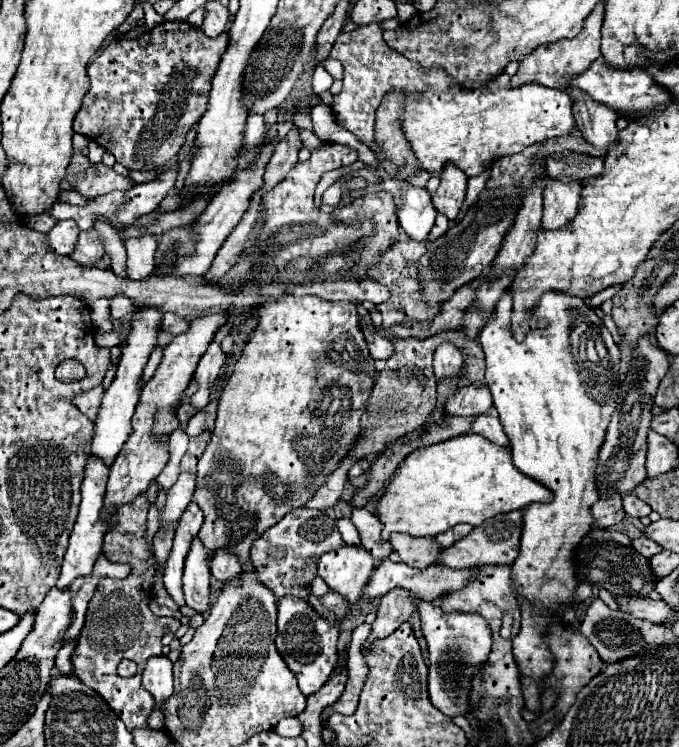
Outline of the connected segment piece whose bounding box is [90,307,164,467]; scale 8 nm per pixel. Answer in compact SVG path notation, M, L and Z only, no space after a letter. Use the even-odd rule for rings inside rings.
M138 307L138 313L132 315L130 321L130 333L126 339L126 345L122 347L122 357L118 361L118 369L116 369L116 377L110 383L110 387L104 391L102 403L100 403L100 411L94 419L94 437L90 441L90 449L92 455L98 459L102 459L108 467L114 463L116 455L120 453L120 447L128 441L128 435L132 435L132 415L136 409L136 403L140 399L140 389L142 389L142 371L148 363L150 353L156 347L158 341L158 331L162 327L162 319L164 315L160 311L156 311L156 307Z

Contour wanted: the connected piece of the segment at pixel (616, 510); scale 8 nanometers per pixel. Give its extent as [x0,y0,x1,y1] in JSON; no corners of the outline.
[592,495,624,529]

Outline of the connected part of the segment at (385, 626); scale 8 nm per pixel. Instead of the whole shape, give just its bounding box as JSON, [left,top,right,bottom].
[362,587,416,651]

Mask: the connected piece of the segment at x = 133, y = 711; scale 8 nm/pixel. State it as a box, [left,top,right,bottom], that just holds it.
[72,495,180,731]

